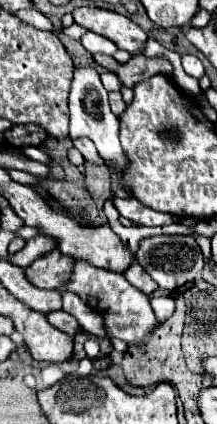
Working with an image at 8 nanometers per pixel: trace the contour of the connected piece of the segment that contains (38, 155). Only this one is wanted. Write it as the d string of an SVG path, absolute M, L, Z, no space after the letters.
M35 146L24 147L22 149L22 154L32 160L42 163L48 163L51 159L44 151Z

